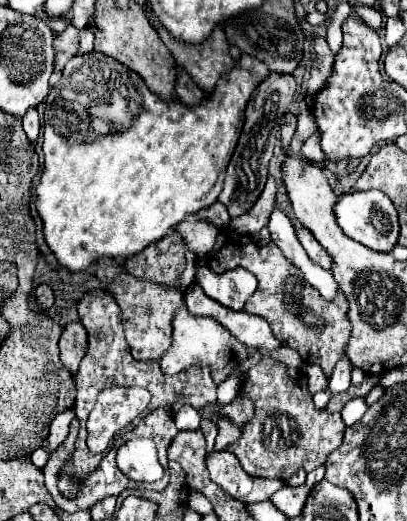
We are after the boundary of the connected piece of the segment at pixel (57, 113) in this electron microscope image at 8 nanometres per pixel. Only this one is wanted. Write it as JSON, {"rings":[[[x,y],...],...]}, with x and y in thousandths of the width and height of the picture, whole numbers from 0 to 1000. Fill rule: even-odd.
{"rings":[[[209,102],[209,106],[184,106],[155,132],[150,152],[125,167],[115,190],[111,190],[111,271],[106,271],[106,298],[111,298],[111,321],[91,355],[91,409],[106,424],[106,451],[111,451],[111,466],[120,470],[120,478],[130,482],[130,489],[140,493],[140,501],[189,524],[189,520],[209,520],[219,516],[229,505],[238,505],[248,493],[327,493],[342,482],[351,482],[361,470],[371,470],[376,463],[391,463],[396,455],[405,455],[405,447],[415,447],[435,428],[445,428],[455,417],[479,413],[484,405],[504,401],[514,390],[528,390],[543,363],[548,363],[548,344],[553,344],[553,324],[558,313],[572,298],[572,286],[582,278],[592,244],[597,244],[597,217],[602,217],[602,202],[622,179],[622,171],[661,144],[661,129],[641,117],[631,117],[627,109],[597,106],[587,113],[587,132],[563,136],[558,144],[548,144],[528,167],[528,175],[518,179],[518,186],[509,186],[494,202],[479,205],[459,205],[450,198],[400,198],[391,186],[381,186],[356,155],[346,148],[337,148],[337,140],[327,140],[322,132],[312,132],[307,125],[297,125],[287,113],[253,106],[253,102]],[[292,171],[307,171],[307,186],[292,179]]]}

